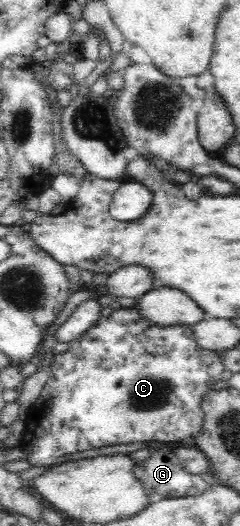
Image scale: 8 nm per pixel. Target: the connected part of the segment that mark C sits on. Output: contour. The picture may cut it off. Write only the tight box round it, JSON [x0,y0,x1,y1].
[18,307,224,468]

